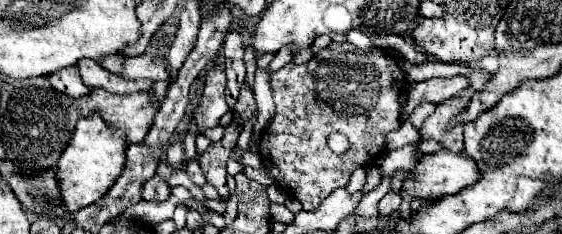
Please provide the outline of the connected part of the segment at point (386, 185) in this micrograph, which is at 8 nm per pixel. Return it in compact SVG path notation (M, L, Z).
M390 180L380 182L380 186L376 186L374 190L370 190L368 194L364 194L364 198L360 200L360 204L354 210L354 216L362 216L362 218L378 218L378 202L380 198L390 190Z

